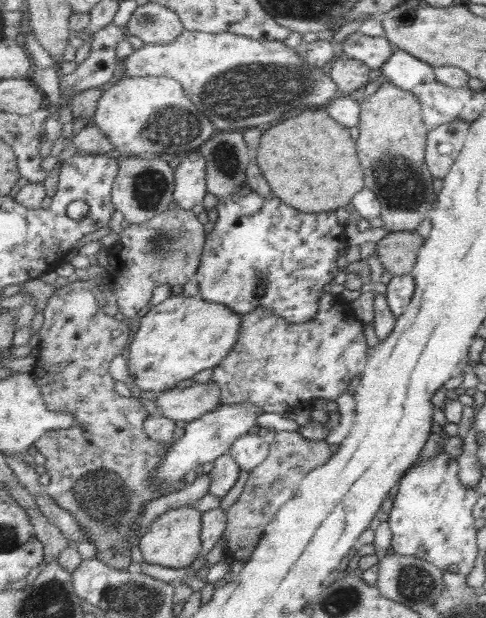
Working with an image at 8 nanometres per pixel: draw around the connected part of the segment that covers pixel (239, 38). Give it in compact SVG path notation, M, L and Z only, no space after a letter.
M185 29L180 37L176 41L170 44L144 44L141 49L136 49L134 52L126 57L123 61L118 61L118 66L125 68L125 76L136 76L136 77L146 77L146 76L166 76L170 78L178 79L178 82L182 83L182 86L185 87L185 93L193 99L193 103L205 113L205 115L215 124L218 128L218 131L240 131L245 133L247 129L253 129L254 127L264 128L266 124L276 124L280 118L282 118L282 110L284 110L284 116L288 118L292 112L300 112L307 110L316 110L320 108L325 108L328 106L330 101L333 101L336 96L338 96L338 85L334 82L334 79L331 77L330 70L324 72L321 68L314 68L303 62L300 54L297 53L295 48L290 48L280 41L262 41L257 40L256 38L248 38L240 34L234 33L203 33L200 31L191 31Z

